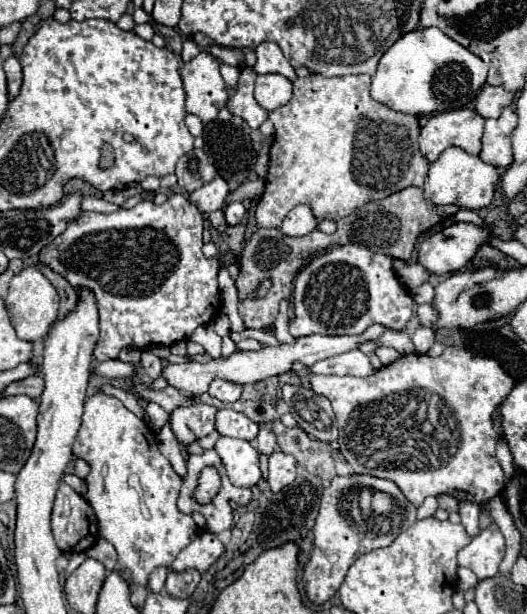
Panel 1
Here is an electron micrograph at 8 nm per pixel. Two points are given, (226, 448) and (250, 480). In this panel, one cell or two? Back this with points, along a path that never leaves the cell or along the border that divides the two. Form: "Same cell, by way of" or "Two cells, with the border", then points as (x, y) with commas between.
Same cell, by way of (239, 471)

